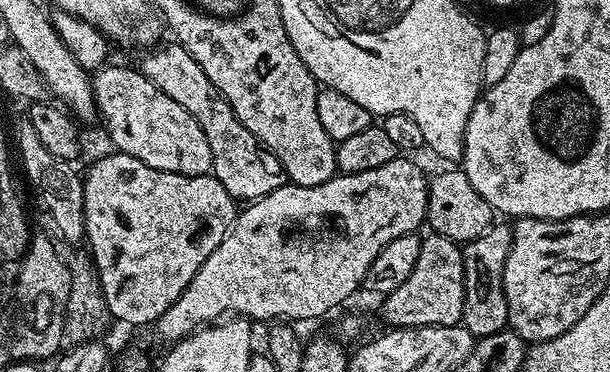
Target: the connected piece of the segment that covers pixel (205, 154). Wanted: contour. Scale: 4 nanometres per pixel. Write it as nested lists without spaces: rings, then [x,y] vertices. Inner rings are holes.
[[[106,65],[92,76],[92,81],[100,122],[105,122],[105,131],[120,154],[135,157],[143,161],[143,165],[151,165],[151,169],[167,173],[208,175],[212,172],[211,145],[207,145],[207,136],[203,129],[199,129],[199,121],[195,121],[179,101],[171,101],[171,97],[167,97],[167,93],[156,87],[140,69],[133,68],[132,71],[129,67]]]

